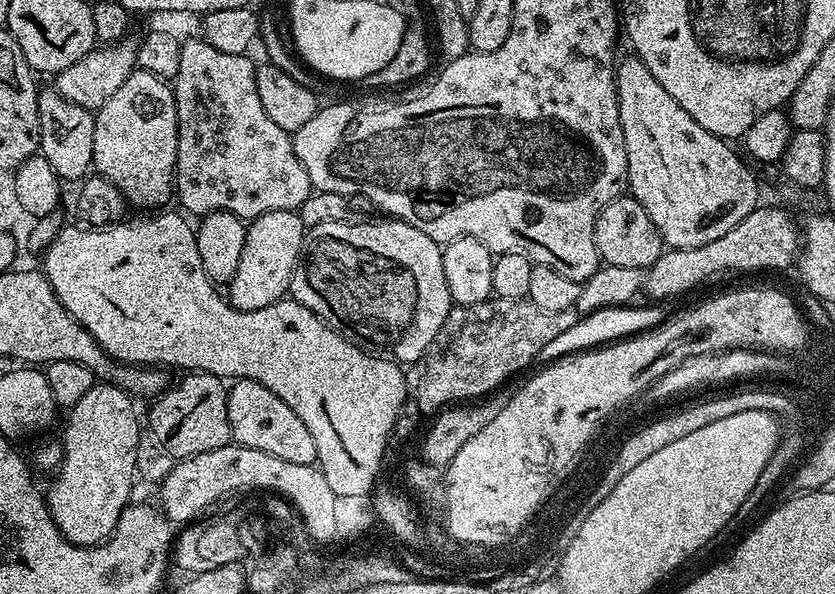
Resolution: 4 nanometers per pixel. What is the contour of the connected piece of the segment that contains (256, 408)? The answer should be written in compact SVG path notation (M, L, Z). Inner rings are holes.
M236 380L233 385L228 388L228 413L235 443L289 462L316 464L314 437L306 430L306 422L302 422L278 394L266 390L257 380Z

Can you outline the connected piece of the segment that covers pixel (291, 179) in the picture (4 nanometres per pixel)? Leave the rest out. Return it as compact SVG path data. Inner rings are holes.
M203 38L185 39L180 49L182 59L172 88L178 126L174 196L177 201L180 199L179 207L185 213L193 212L196 218L206 217L211 212L229 212L245 222L274 210L299 210L314 191L310 174L306 174L306 166L298 162L298 154L294 154L290 133L267 116L258 98L257 65L251 64L247 55L222 54L222 50L214 50Z

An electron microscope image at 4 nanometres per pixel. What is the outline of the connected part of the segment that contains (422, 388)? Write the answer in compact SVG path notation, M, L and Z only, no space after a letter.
M489 298L477 304L453 307L442 330L438 330L434 342L430 342L428 349L407 369L406 379L411 403L416 403L420 412L435 414L453 404L478 400L497 391L515 372L522 371L528 363L531 365L536 355L541 352L542 346L547 346L549 342L554 342L554 338L558 338L558 334L570 330L570 326L574 326L577 319L575 311L547 312L534 306L527 298Z

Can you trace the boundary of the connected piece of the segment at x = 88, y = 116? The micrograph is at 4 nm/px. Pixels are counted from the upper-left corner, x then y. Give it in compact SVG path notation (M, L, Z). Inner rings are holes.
M46 90L40 92L38 98L38 122L40 123L40 151L39 155L46 158L46 162L50 162L50 166L54 170L54 174L58 174L61 181L76 180L80 182L89 175L92 168L92 159L94 158L94 122L96 117L93 109L83 108L74 102L70 102L66 98L62 98L62 94L58 94L54 90Z

